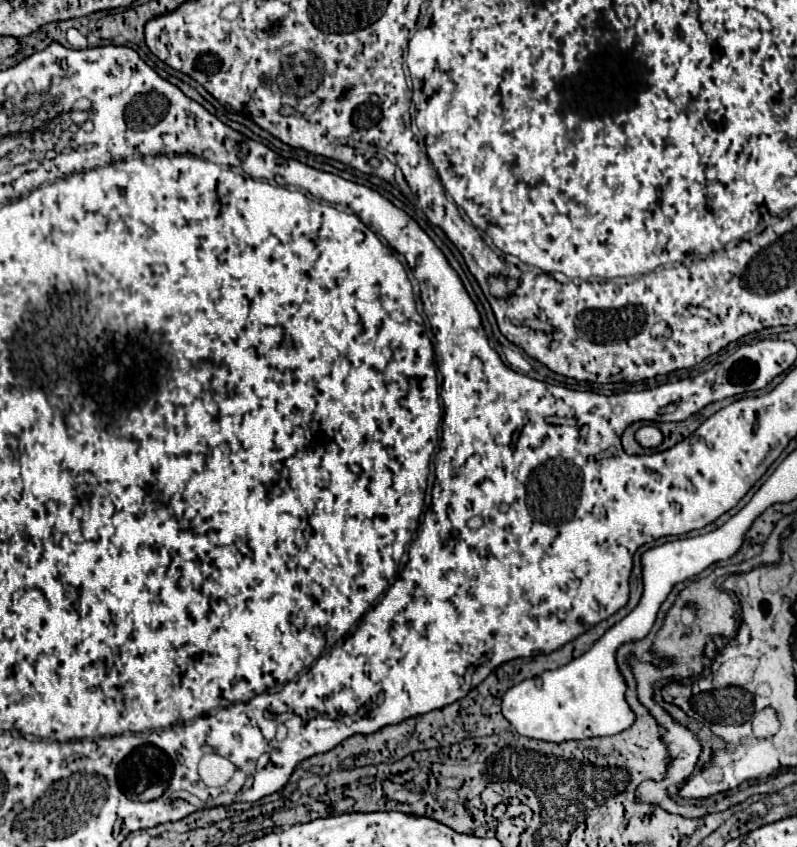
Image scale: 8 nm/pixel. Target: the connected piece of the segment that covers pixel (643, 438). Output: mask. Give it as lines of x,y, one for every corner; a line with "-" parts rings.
642,427
636,433
636,441
644,447
656,447
656,445
662,443
662,435
656,427

